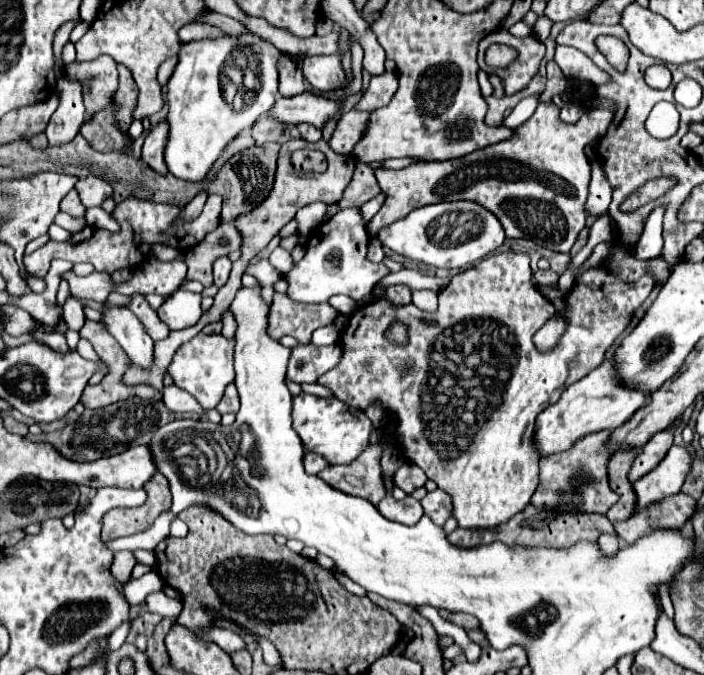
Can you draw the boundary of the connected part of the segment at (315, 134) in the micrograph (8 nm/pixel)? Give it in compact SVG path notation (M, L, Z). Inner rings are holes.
M298 124L298 130L300 130L302 138L308 142L318 142L322 138L322 130L312 124Z

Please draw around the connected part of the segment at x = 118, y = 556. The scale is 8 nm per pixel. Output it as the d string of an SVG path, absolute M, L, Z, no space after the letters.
M118 551L114 555L110 571L112 575L121 583L126 584L131 579L132 569L136 564L131 551Z

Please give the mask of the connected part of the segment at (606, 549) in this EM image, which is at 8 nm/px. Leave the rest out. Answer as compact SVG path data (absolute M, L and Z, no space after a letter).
M602 534L600 540L598 540L598 546L600 546L600 550L602 550L606 556L610 556L610 554L616 554L616 552L620 550L620 540L618 540L618 536Z

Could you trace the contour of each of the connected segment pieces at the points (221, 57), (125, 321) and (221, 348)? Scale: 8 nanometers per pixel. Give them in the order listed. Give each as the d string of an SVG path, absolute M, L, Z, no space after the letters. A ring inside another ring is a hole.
M246 32L240 36L224 34L222 38L202 38L182 44L178 52L178 64L167 83L168 136L164 160L170 174L188 182L202 180L216 162L216 158L224 152L226 144L240 130L252 128L252 124L274 104L278 92L280 56L282 52L272 42L260 38L254 32ZM238 46L250 46L252 52ZM250 56L254 56L256 60L252 60ZM222 68L224 76L220 86Z
M104 308L104 322L108 332L116 338L132 364L148 370L154 364L154 340L146 334L142 322L126 308Z
M204 332L196 334L190 342L182 344L176 350L172 358L172 378L174 378L174 384L186 390L188 394L192 394L202 408L216 408L216 404L220 402L224 394L226 384L234 380L234 338L224 338L222 334L204 334Z

